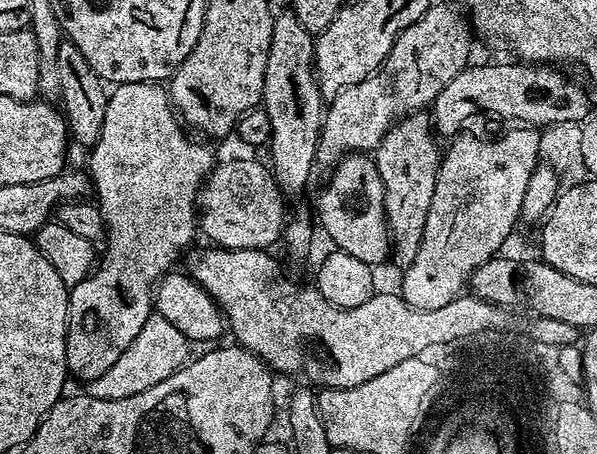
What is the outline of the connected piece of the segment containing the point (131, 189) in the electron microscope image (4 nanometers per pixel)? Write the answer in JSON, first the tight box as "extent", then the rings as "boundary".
{"extent":[66,82,214,384],"boundary":[[[122,82],[113,90],[116,91],[108,94],[102,132],[95,146],[91,147],[92,159],[87,166],[94,202],[104,218],[108,247],[102,250],[92,273],[68,292],[66,364],[68,374],[81,378],[84,384],[106,374],[114,363],[131,351],[138,332],[142,332],[142,324],[146,324],[153,313],[154,302],[150,295],[156,283],[175,267],[172,265],[180,250],[187,251],[193,245],[192,237],[197,237],[194,195],[202,179],[214,169],[211,148],[203,146],[208,145],[203,141],[195,142],[184,135],[181,119],[172,109],[167,93],[157,83]]]}

